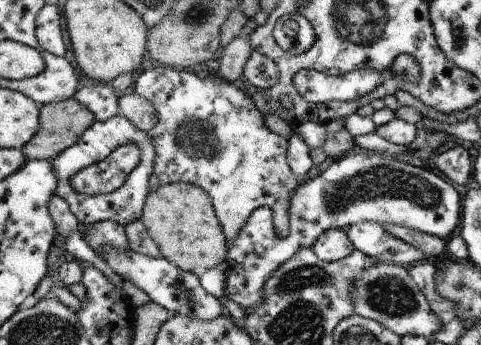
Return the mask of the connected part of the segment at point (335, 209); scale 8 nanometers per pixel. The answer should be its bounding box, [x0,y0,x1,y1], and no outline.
[226,152,461,311]

